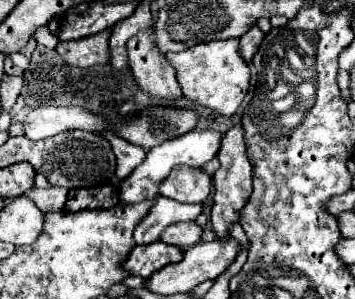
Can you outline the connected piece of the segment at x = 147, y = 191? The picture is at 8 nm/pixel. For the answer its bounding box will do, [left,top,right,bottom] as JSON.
[118,130,222,204]

